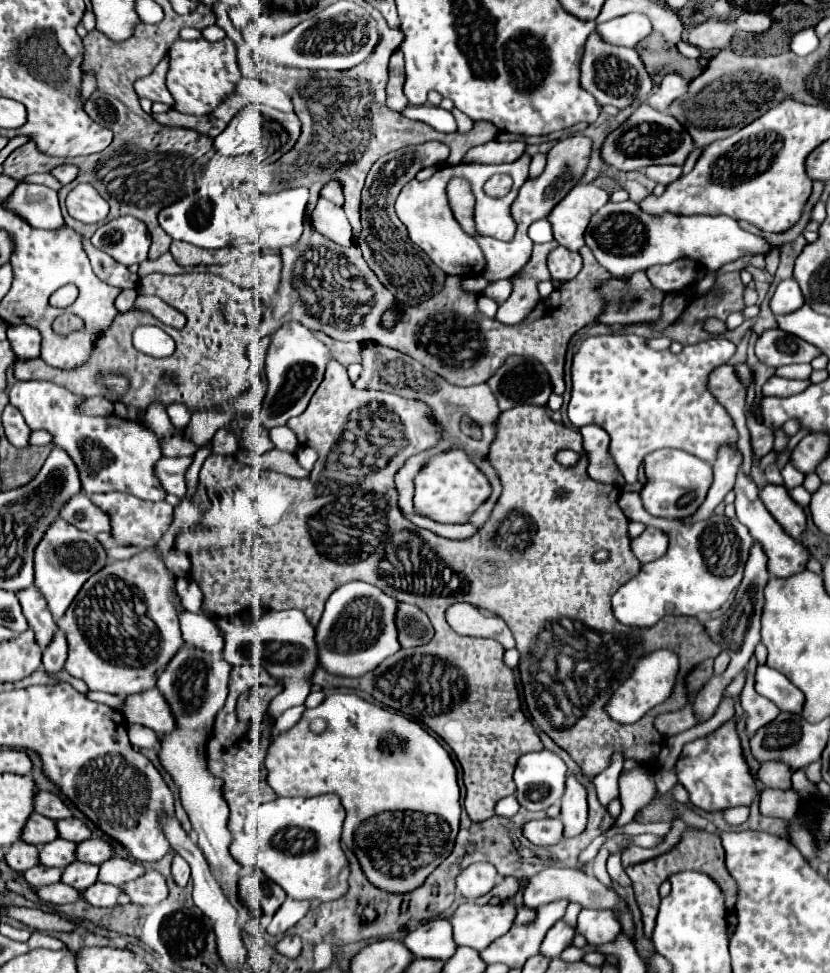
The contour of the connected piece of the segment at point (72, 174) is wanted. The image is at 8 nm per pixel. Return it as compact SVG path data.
M62 165L62 167L56 167L52 171L52 175L56 175L60 183L72 183L76 179L76 175L78 175L78 167L74 167L74 165Z

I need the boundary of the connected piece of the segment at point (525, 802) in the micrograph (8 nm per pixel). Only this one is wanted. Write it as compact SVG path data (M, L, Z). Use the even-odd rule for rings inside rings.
M548 749L540 753L526 753L518 759L514 771L518 803L528 811L542 811L560 801L564 793L566 765Z

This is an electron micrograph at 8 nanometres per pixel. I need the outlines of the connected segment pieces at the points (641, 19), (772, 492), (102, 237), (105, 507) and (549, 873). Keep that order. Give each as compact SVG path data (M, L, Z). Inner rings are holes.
M628 13L606 23L598 25L598 33L606 43L622 45L622 47L636 47L644 37L652 33L652 23L642 13Z
M766 485L760 491L760 499L766 505L766 509L772 513L772 517L782 525L782 529L792 539L798 541L806 529L806 513L798 503L790 499L786 487Z
M118 217L92 235L92 245L130 267L148 259L150 235L142 221L134 217Z
M104 493L90 497L102 511L106 511L112 519L112 537L118 545L136 545L136 547L154 547L162 535L168 531L174 519L174 507L166 501L150 503L126 493Z
M548 867L544 871L540 871L538 875L530 877L524 885L524 891L522 891L522 901L526 907L540 907L540 905L546 905L550 901L556 901L556 899L568 899L568 901L574 901L574 903L580 903L582 907L588 907L588 909L610 909L610 911L620 911L618 919L620 919L620 925L622 929L628 933L628 937L632 939L634 937L634 925L632 925L632 917L628 913L628 907L626 903L616 895L614 889L606 889L596 877L592 875L586 875L582 873L580 869L558 869L558 867Z

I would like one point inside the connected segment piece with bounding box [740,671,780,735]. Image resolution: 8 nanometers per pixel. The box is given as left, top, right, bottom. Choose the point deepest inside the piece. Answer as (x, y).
(759, 711)

